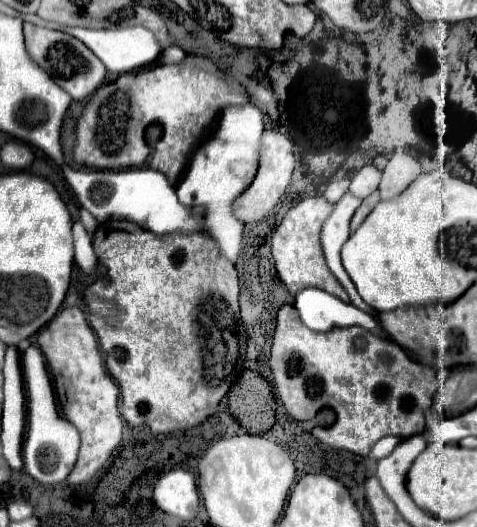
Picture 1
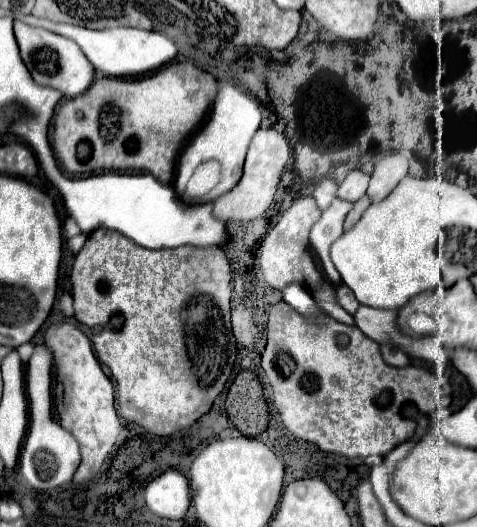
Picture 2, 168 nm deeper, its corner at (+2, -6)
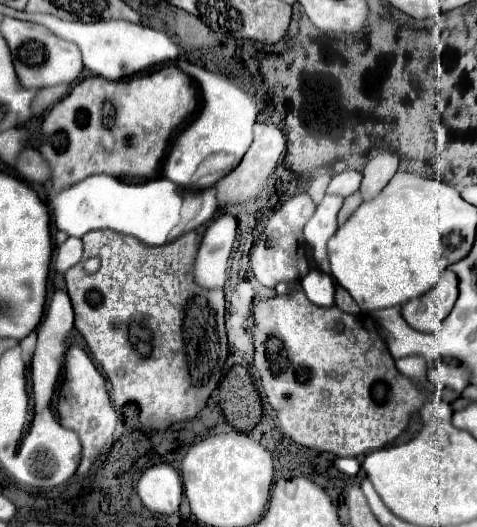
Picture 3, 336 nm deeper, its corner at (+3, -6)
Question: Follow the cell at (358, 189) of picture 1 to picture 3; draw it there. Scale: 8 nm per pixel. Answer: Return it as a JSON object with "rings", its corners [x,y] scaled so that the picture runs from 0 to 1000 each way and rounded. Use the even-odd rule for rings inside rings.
{"rings":[[[725,323],[717,330],[704,330],[688,357],[683,357],[683,368],[709,368],[709,372],[734,372],[742,364],[751,364],[755,357],[755,326],[746,323]]]}

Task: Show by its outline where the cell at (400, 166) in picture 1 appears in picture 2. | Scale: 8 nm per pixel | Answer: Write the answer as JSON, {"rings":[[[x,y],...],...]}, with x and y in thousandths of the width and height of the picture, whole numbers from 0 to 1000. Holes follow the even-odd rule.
{"rings":[[[824,288],[811,300],[803,300],[786,315],[769,361],[769,372],[782,380],[782,387],[807,380],[807,372],[816,372],[816,364],[824,364],[824,357],[845,342],[853,323],[857,323],[857,304],[849,300],[845,288]]]}

